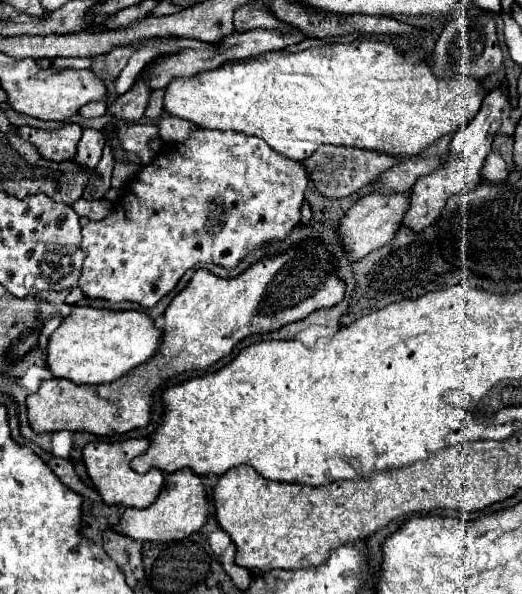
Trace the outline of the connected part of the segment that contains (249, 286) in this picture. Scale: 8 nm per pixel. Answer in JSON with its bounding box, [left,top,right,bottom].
[27,239,345,435]

